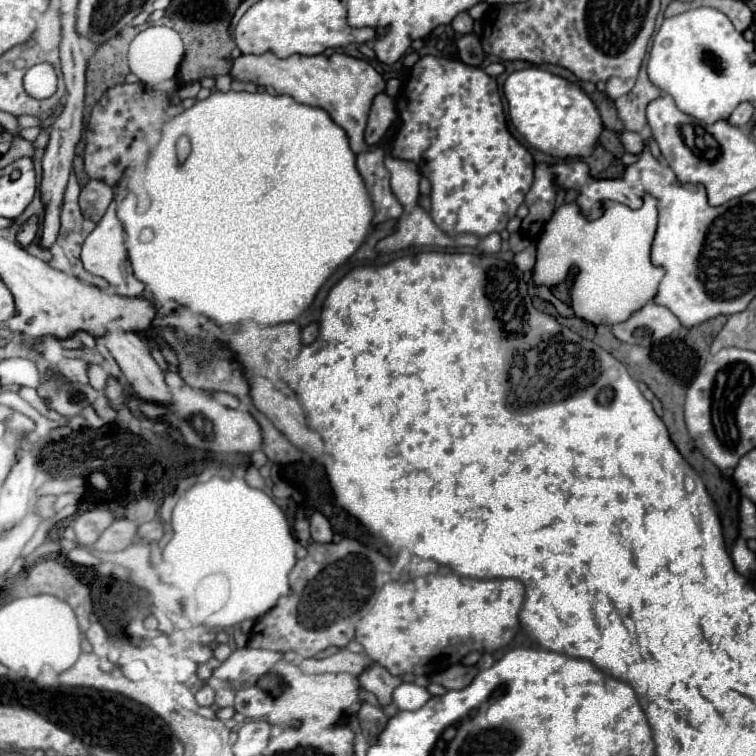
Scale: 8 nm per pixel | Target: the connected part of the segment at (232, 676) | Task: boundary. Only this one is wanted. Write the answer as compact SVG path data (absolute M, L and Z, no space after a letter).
M240 648L234 650L232 656L222 662L220 668L214 670L214 676L226 682L246 682L252 676L266 674L272 664L276 664L282 658L278 652L270 650L254 650L254 648Z

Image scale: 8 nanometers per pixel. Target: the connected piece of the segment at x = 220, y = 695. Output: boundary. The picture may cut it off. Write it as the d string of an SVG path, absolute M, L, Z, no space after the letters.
M220 688L218 692L216 692L216 706L232 706L234 704L234 690L230 690L230 688Z

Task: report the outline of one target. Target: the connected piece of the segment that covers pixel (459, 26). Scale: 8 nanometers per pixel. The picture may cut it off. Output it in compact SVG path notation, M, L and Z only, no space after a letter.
M462 12L458 14L454 20L452 20L452 28L460 34L470 34L472 32L472 18L468 16L468 12Z

